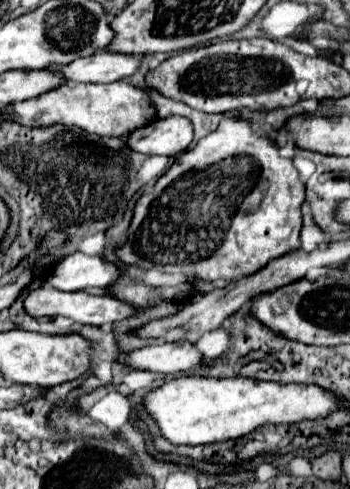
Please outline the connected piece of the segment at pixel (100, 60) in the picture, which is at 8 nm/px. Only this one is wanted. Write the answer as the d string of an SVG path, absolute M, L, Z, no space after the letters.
M101 50L101 54L79 58L71 64L65 64L65 66L51 66L51 70L63 70L67 82L101 82L101 84L105 84L105 82L131 78L139 70L139 66L141 66L141 58L137 58L137 56L127 56L127 54L119 54L119 52L111 52L111 50Z

